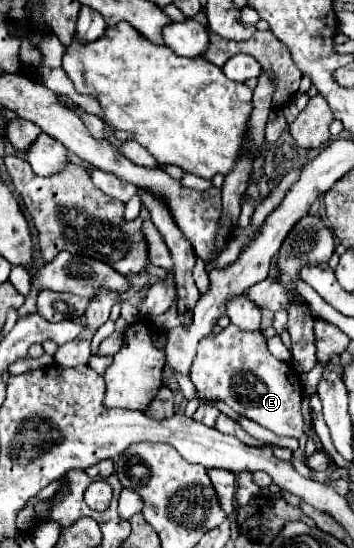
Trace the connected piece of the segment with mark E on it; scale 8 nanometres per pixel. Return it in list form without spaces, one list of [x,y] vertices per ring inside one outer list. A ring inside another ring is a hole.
[[[230,324],[220,334],[210,334],[204,340],[200,340],[198,354],[190,368],[190,380],[194,382],[198,396],[202,400],[204,398],[222,400],[232,410],[236,410],[238,414],[268,428],[276,436],[292,436],[292,438],[304,436],[304,416],[302,416],[301,408],[303,394],[299,376],[294,373],[289,363],[276,360],[268,352],[268,348],[264,344],[264,336],[260,332],[240,332],[240,328]]]

